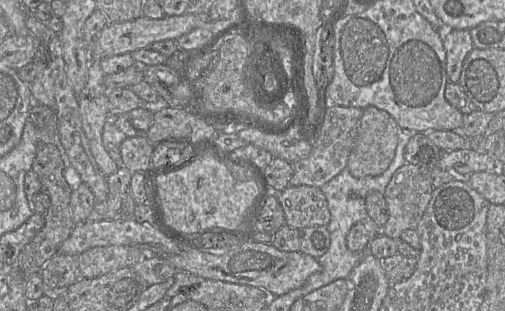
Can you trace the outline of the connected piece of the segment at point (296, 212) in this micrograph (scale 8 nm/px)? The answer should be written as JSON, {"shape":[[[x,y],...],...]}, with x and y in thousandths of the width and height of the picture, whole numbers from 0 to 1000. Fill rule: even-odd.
{"shape":[[[612,595],[570,598],[547,624],[570,727],[596,736],[651,720],[655,691],[636,605]]]}

